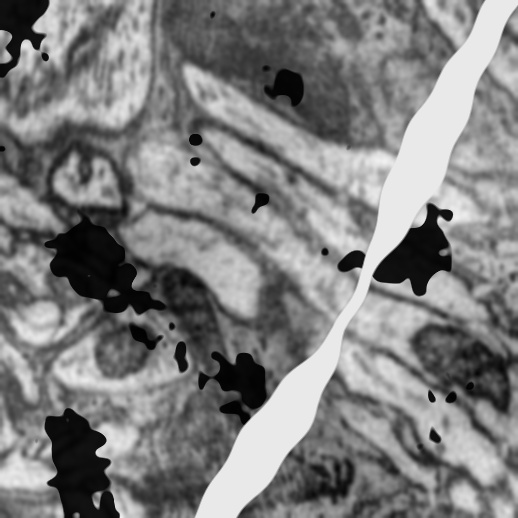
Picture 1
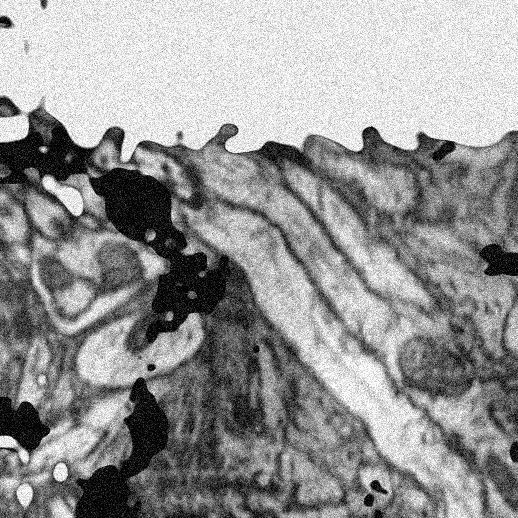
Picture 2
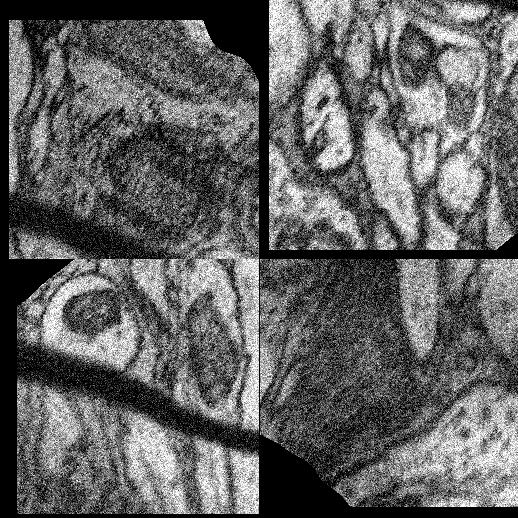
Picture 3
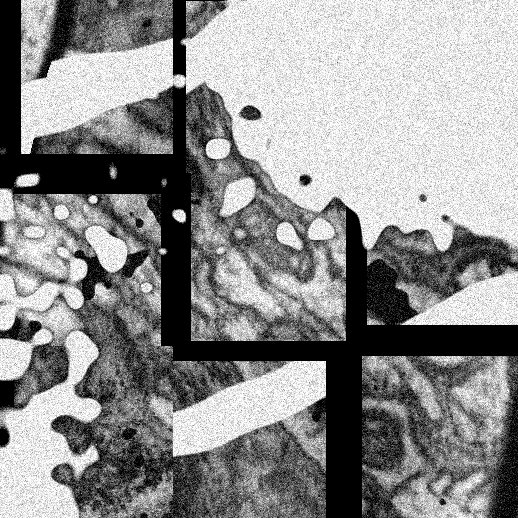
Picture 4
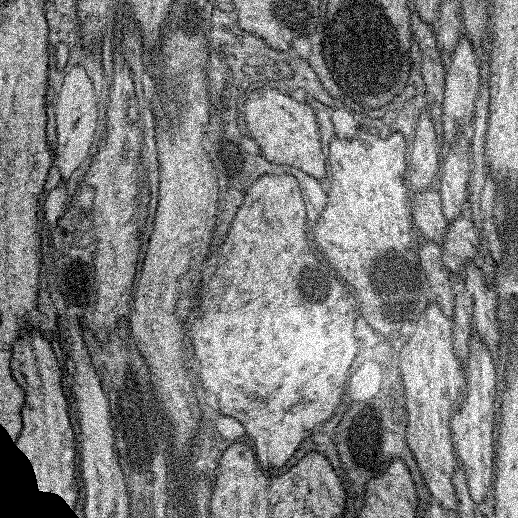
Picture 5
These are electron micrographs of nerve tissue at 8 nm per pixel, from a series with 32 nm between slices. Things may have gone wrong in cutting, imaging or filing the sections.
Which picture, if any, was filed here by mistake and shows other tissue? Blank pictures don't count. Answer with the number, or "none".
5

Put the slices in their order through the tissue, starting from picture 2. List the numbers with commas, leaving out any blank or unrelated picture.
2, 3, 1, 4

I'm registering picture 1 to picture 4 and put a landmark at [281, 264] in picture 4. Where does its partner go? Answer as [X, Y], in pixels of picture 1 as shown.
[482, 398]

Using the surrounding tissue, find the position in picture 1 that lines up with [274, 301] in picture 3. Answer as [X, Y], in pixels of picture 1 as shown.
[365, 15]

